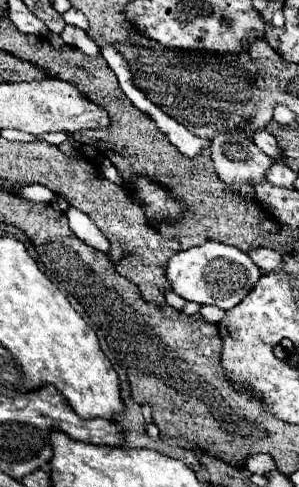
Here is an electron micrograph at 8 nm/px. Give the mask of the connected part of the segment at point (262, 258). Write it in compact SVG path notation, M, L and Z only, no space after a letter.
M250 249L246 255L262 269L262 271L276 271L282 265L282 255L272 249Z

